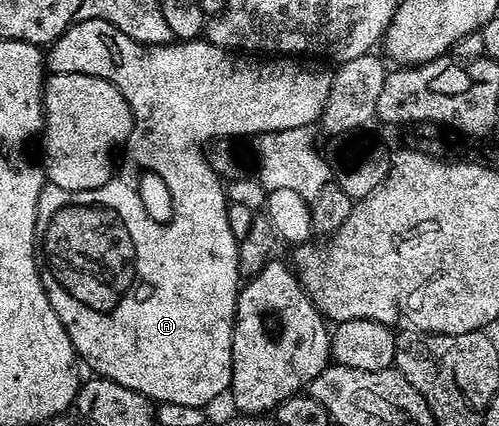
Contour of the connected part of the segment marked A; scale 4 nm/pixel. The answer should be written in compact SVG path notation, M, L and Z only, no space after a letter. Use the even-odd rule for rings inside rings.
M77 20L70 24L68 30L55 43L47 48L47 68L50 73L74 72L75 74L95 75L113 83L130 104L134 114L133 140L129 144L129 164L125 164L125 172L121 176L113 173L110 180L98 189L72 192L60 186L46 183L39 194L37 207L37 269L45 287L47 298L59 314L63 326L73 343L73 350L90 368L90 373L98 377L119 382L119 386L127 386L127 390L139 390L147 399L161 403L193 406L204 409L216 396L230 391L233 383L233 323L237 321L237 297L242 278L237 261L238 241L231 234L231 222L227 222L230 203L227 199L227 188L222 177L209 165L206 145L214 138L234 138L233 136L252 136L257 138L262 133L289 130L291 127L316 125L321 118L321 111L327 102L327 94L331 90L333 72L330 69L316 68L316 63L300 64L297 58L250 58L245 54L215 46L209 40L177 40L167 44L150 44L148 46L129 38L111 22L101 20ZM155 170L158 181L169 191L173 199L173 217L169 224L161 224L158 218L151 218L137 204L135 185L137 172Z

